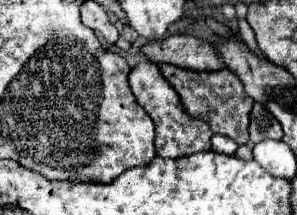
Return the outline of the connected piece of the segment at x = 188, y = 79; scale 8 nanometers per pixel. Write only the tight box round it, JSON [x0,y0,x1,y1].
[160,64,254,144]

